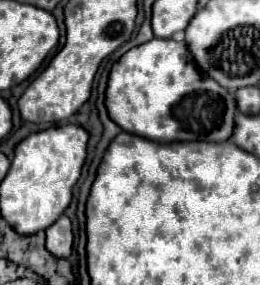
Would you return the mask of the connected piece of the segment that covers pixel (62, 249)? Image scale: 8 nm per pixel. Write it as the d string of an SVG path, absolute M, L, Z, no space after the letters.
M61 216L53 226L47 230L47 250L59 258L69 258L73 248L73 232L71 232L71 220L67 216Z

